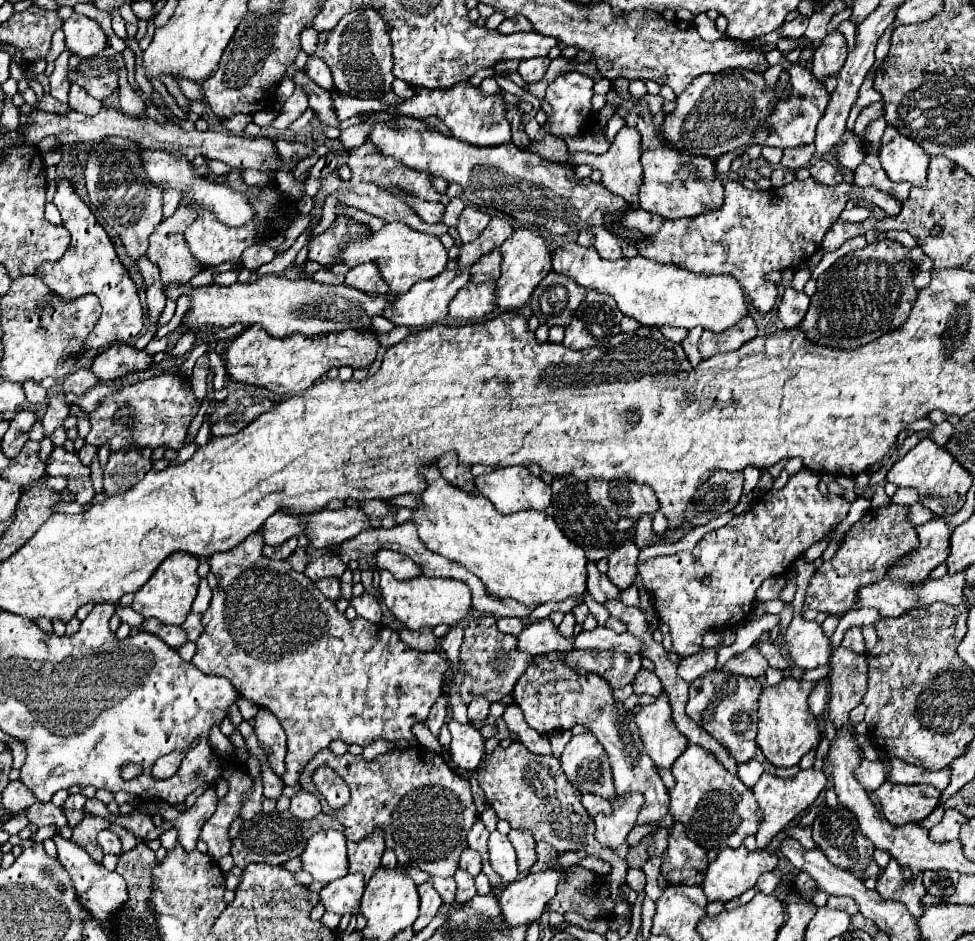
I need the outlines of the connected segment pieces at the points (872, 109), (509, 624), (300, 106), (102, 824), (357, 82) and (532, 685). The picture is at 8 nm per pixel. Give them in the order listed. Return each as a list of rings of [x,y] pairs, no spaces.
[[[875,102],[875,104],[863,108],[861,114],[859,114],[859,118],[857,118],[857,122],[855,122],[853,134],[855,134],[859,140],[863,140],[863,134],[865,134],[865,130],[867,130],[867,126],[869,126],[873,120],[881,118],[883,112],[885,112],[885,110],[883,110],[883,102]]]
[[[499,618],[497,622],[497,628],[503,632],[503,634],[513,634],[513,636],[519,636],[525,628],[523,620],[519,618]]]
[[[295,86],[293,96],[283,104],[283,114],[281,114],[281,118],[293,122],[293,120],[299,118],[305,110],[307,110],[307,94],[303,92],[301,86]]]
[[[85,814],[85,818],[75,826],[71,840],[75,844],[81,844],[81,848],[85,848],[85,852],[89,852],[89,856],[93,856],[93,860],[101,862],[103,852],[101,852],[101,846],[97,844],[97,834],[107,828],[111,828],[109,820]]]
[[[373,8],[355,10],[347,14],[345,20],[341,20],[331,32],[321,32],[315,54],[325,60],[331,70],[335,90],[353,98],[381,98],[391,90],[391,82],[395,80],[391,70],[393,58],[387,24]]]
[[[553,652],[539,656],[533,666],[529,664],[529,670],[519,678],[517,686],[513,688],[513,700],[523,710],[529,728],[537,730],[539,734],[549,734],[553,730],[571,730],[575,724],[583,724],[593,730],[593,734],[609,754],[617,796],[625,796],[629,792],[641,792],[645,796],[645,804],[639,812],[637,824],[657,822],[667,814],[667,788],[655,772],[653,760],[643,748],[633,714],[625,712],[621,702],[615,702],[615,698],[611,696],[611,686],[603,678],[571,670],[567,664],[563,664],[561,654]]]

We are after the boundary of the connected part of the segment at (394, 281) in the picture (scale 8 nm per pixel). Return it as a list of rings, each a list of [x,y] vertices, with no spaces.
[[[389,222],[381,230],[371,232],[369,238],[365,238],[365,240],[359,238],[359,240],[353,240],[351,244],[347,244],[345,250],[341,250],[341,256],[337,262],[347,264],[349,268],[363,264],[363,262],[379,264],[379,272],[389,284],[389,294],[401,296],[401,294],[409,292],[409,288],[415,282],[441,274],[447,264],[447,250],[437,236],[417,232],[401,222]]]

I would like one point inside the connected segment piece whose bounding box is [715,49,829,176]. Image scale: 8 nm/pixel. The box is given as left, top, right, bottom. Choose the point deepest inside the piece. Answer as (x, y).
(793, 122)

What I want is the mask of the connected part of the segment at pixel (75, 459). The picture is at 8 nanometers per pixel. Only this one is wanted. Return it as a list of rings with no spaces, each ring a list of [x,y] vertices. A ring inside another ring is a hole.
[[[53,448],[53,452],[47,456],[45,474],[47,476],[65,476],[69,480],[67,490],[75,494],[79,504],[89,504],[95,496],[95,490],[91,484],[90,468],[81,464],[81,460],[75,452],[65,452],[63,448]]]

